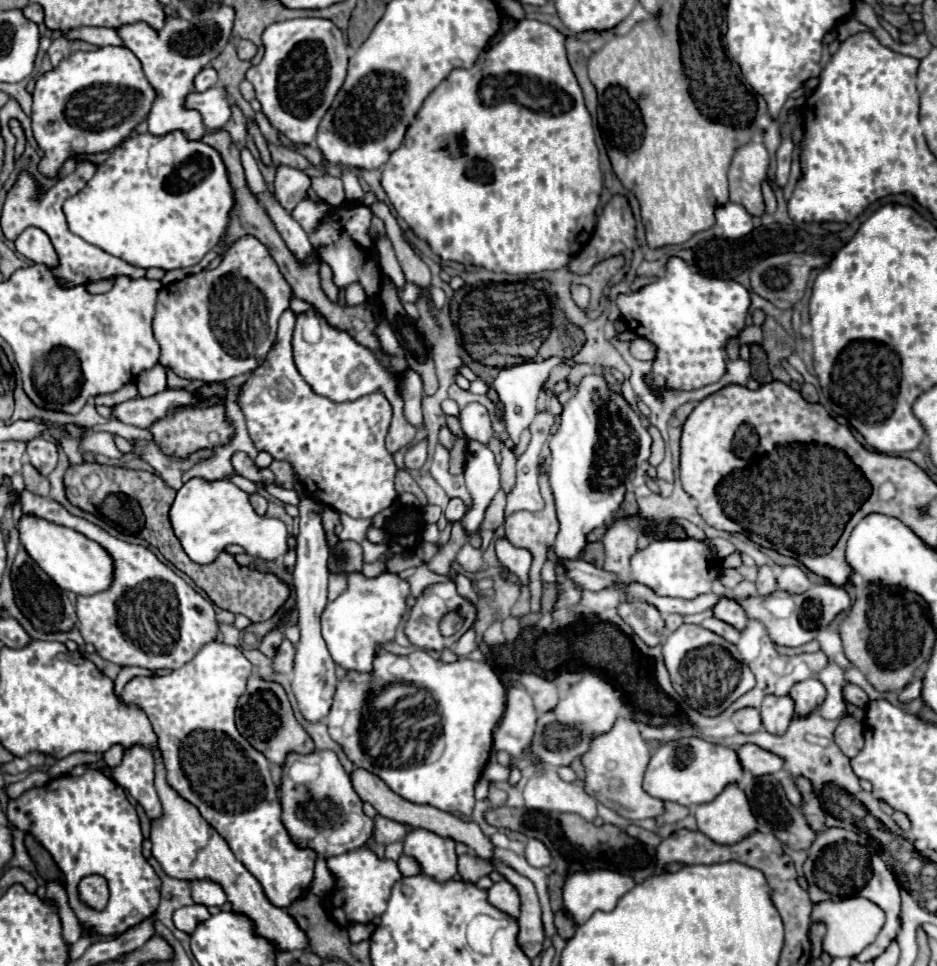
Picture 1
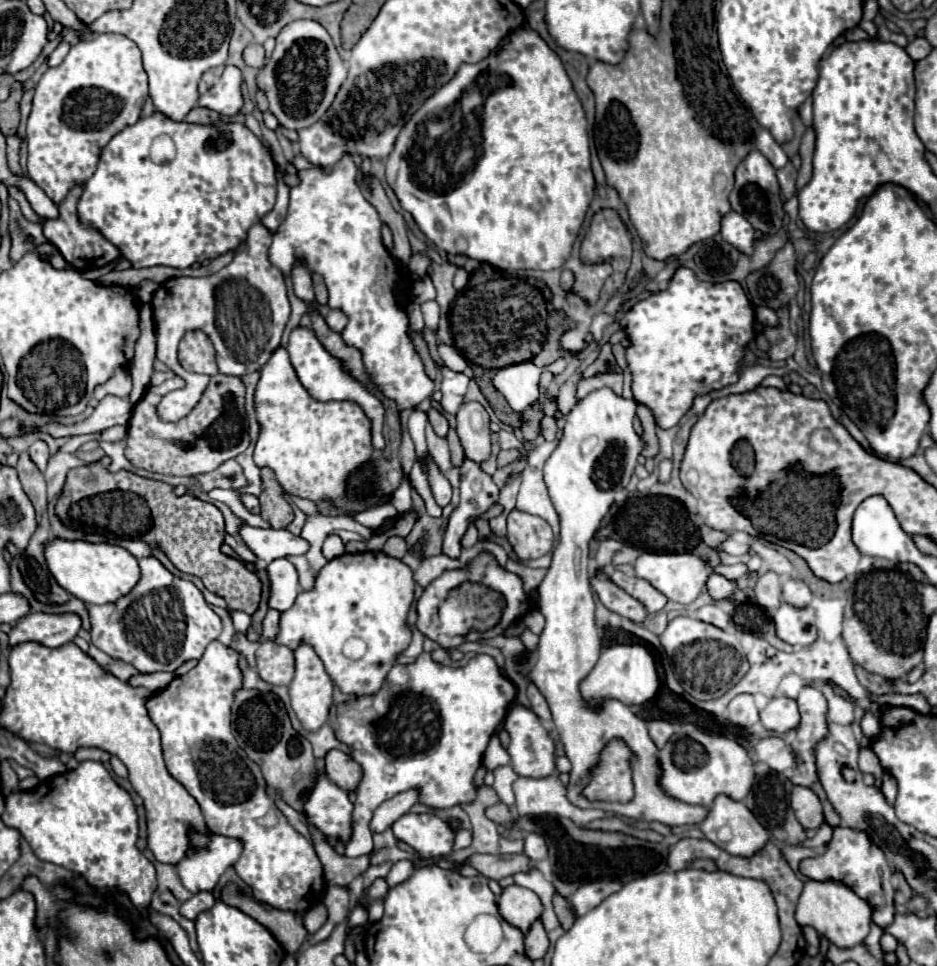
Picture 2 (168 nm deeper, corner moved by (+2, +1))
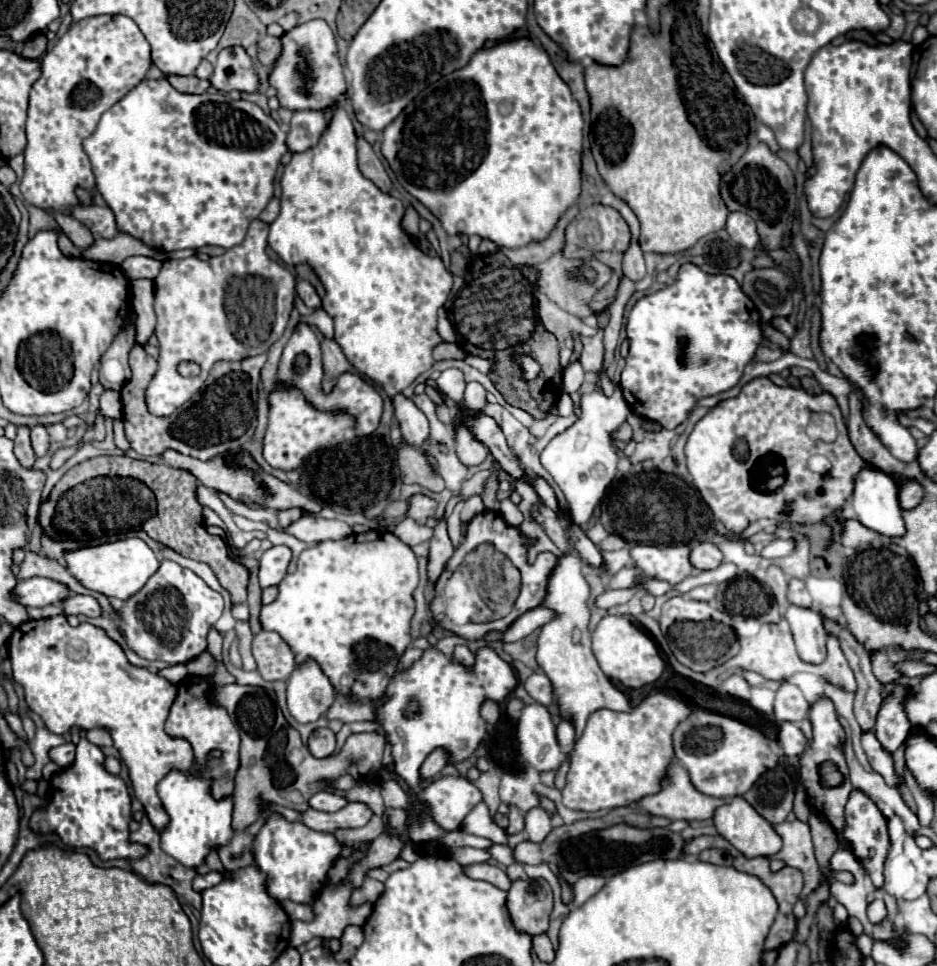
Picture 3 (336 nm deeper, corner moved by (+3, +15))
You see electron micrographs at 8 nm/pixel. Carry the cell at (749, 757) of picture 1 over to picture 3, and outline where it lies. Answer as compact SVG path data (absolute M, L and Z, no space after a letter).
M779 723L779 733L777 733L777 745L783 749L787 757L801 755L809 745L803 733L793 725L793 723Z

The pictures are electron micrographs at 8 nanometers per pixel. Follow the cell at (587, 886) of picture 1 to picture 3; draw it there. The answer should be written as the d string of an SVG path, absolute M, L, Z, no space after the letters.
M585 875L581 877L575 885L573 885L573 905L583 905L593 893L597 893L597 889L601 889L605 885L605 877L601 875Z

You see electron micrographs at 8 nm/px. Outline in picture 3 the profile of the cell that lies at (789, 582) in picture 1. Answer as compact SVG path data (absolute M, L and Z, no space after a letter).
M801 579L789 581L789 603L801 605L801 607L811 607L811 595L805 587L805 581L801 581Z

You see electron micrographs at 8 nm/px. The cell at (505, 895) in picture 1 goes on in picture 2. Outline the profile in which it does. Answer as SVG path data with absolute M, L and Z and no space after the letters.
M512 885L506 887L498 897L498 909L510 925L518 927L526 935L532 923L542 915L542 901L538 899L538 895L534 895L534 891Z

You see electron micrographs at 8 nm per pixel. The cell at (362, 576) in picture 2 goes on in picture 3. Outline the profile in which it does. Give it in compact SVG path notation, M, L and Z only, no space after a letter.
M367 531L349 535L339 541L323 541L299 555L297 571L279 583L279 597L271 605L263 605L260 623L267 631L277 631L291 647L297 665L313 657L331 685L357 699L383 697L389 679L397 671L397 663L411 641L411 619L415 613L413 591L419 583L417 557L389 531Z

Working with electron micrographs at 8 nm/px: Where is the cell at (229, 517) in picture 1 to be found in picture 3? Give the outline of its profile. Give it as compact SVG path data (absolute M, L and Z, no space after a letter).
M305 515L297 521L293 521L289 527L281 529L305 543L321 543L327 539L345 539L353 533L353 529L343 521L327 521L321 517Z

